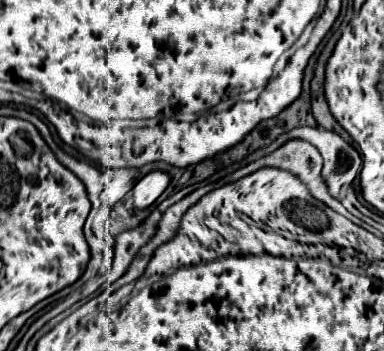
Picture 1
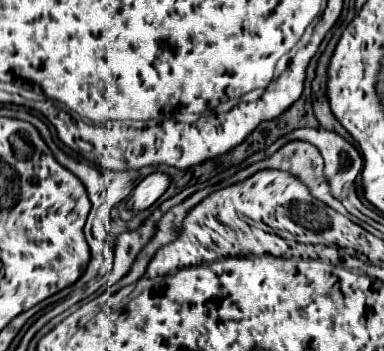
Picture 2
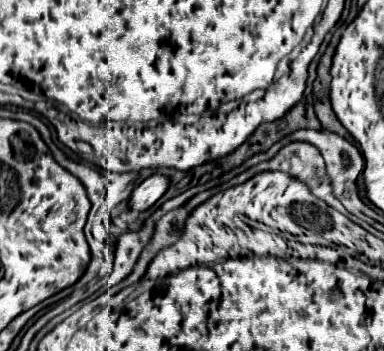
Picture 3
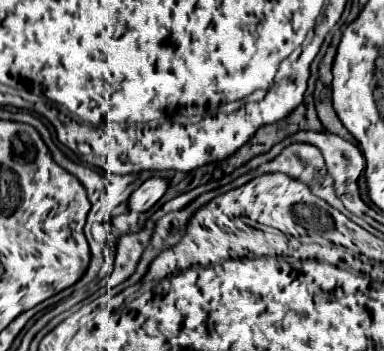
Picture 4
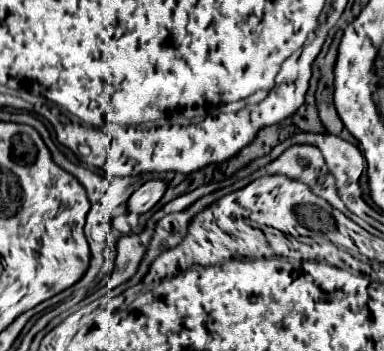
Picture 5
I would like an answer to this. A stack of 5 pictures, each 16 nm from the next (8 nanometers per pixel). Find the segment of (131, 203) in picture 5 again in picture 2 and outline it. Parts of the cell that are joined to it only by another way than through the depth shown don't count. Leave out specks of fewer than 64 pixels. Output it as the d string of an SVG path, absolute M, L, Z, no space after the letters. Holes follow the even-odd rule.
M160 172L148 174L144 180L140 180L136 184L136 188L132 190L134 210L150 208L162 196L162 192L168 188L168 184L170 184L170 178L166 174L160 174Z

